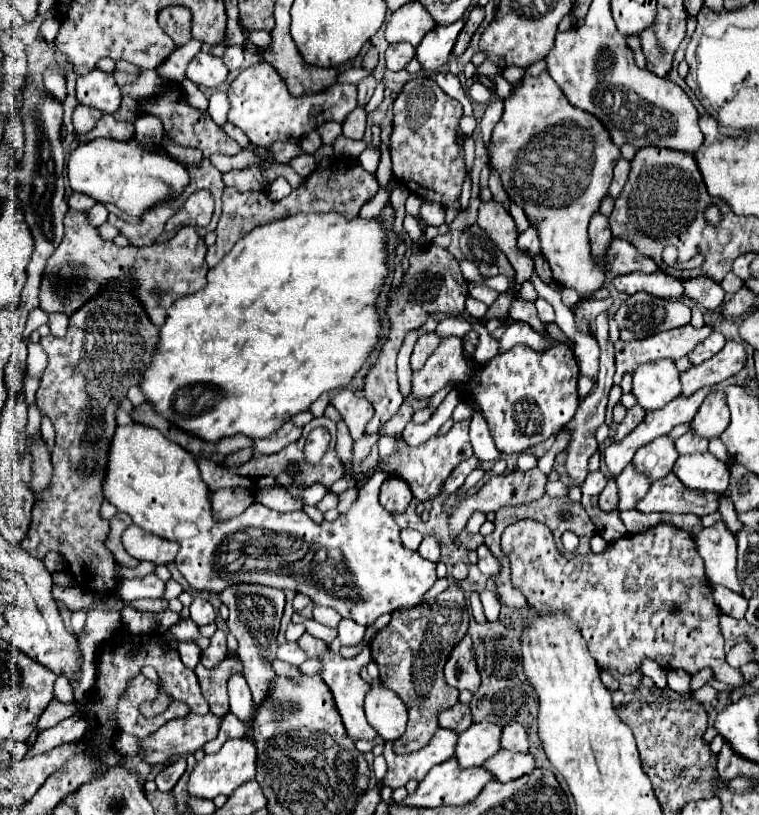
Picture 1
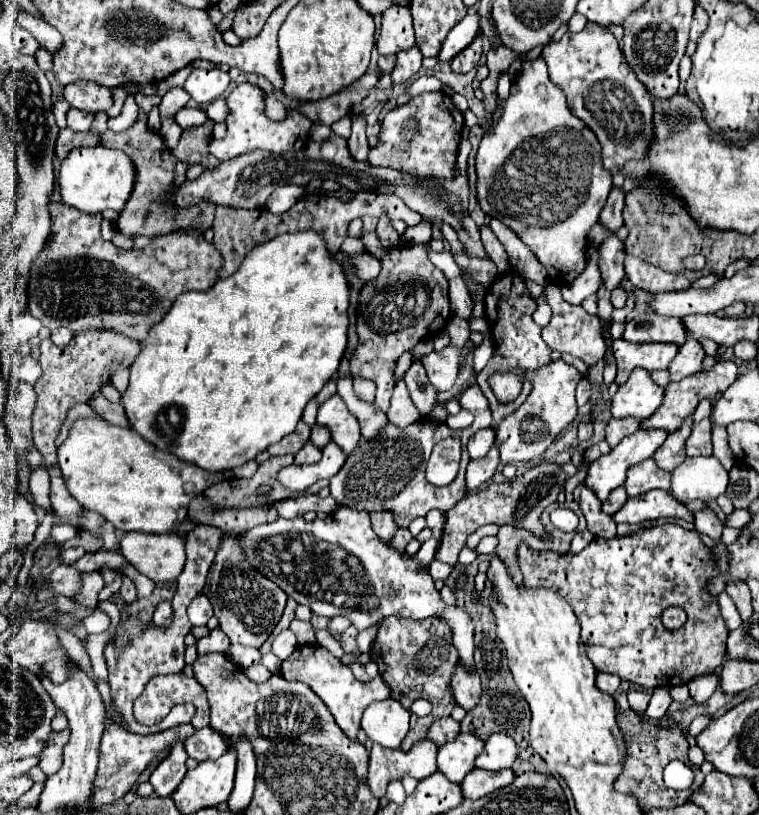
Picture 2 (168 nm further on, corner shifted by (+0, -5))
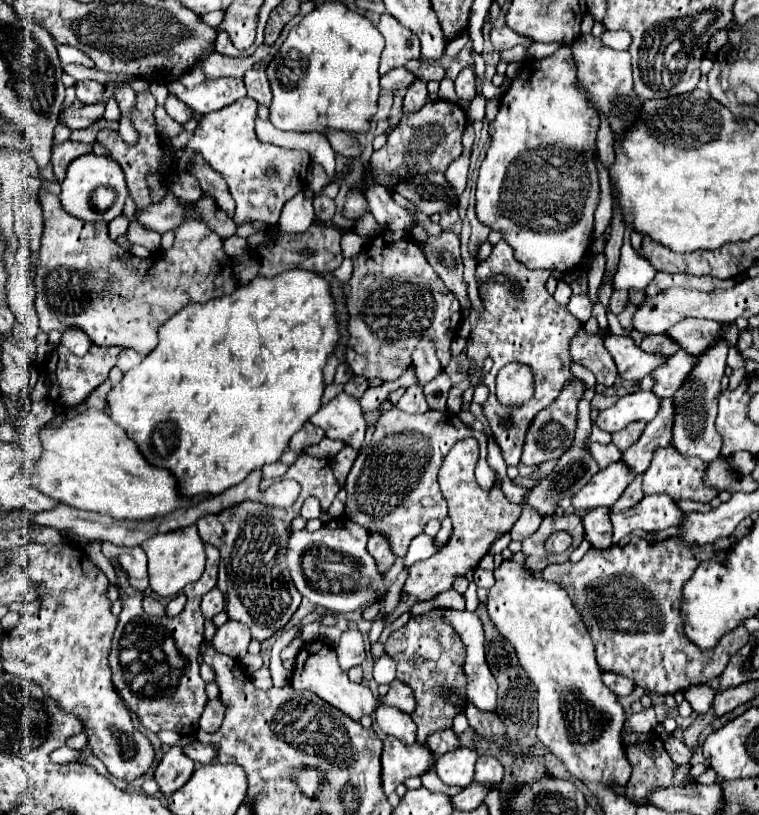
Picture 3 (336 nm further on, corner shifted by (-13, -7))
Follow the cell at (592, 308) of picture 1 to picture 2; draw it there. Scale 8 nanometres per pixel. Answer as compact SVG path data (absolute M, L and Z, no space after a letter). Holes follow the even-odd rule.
M555 284L545 286L545 298L547 298L547 304L553 308L553 318L543 328L543 340L547 342L547 346L557 352L569 352L569 354L581 358L589 368L593 368L605 356L605 340L601 338L601 332L599 332L601 330L599 318L587 314L581 306L567 304L561 298L559 286L555 286Z

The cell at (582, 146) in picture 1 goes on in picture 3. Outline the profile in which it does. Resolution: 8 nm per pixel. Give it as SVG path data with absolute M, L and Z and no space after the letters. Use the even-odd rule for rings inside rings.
M562 46L560 50L556 50L552 56L542 58L542 60L526 60L522 66L522 74L518 80L512 82L512 86L508 88L508 92L500 98L500 110L496 114L496 118L490 122L490 136L492 136L492 144L486 152L486 158L480 166L480 174L478 174L478 190L476 190L476 212L480 222L484 222L486 226L492 226L496 230L500 230L504 234L504 240L508 244L516 244L514 252L516 258L520 262L524 262L528 268L546 268L546 270L560 270L560 272L574 272L576 266L582 264L584 254L588 256L590 246L592 246L592 232L594 232L594 212L598 208L600 202L600 182L598 182L598 168L596 168L596 134L598 134L598 126L600 126L600 116L596 110L592 110L592 106L588 104L584 92L580 92L576 88L576 66L572 64L572 52L570 46Z

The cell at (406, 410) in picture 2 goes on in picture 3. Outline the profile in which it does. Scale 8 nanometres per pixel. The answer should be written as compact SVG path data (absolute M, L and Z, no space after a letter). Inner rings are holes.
M414 384L406 390L406 394L398 400L396 404L402 412L408 412L408 414L424 414L428 410L428 404L424 400L424 394L422 394L422 386Z

